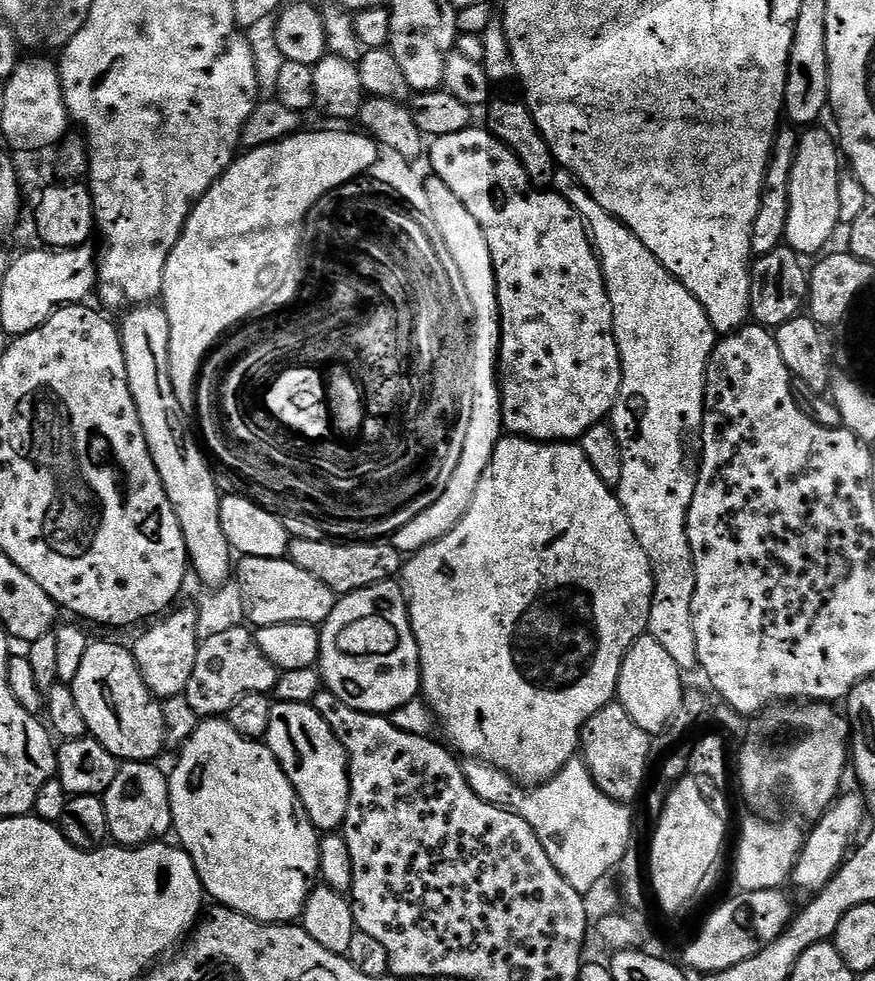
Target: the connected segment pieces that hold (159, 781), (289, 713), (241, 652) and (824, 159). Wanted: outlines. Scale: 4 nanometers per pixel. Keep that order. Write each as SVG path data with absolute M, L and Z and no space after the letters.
M124 762L118 778L102 797L106 806L109 837L121 848L138 848L165 839L173 831L168 776L152 762Z
M273 703L266 743L290 778L312 825L324 834L337 831L350 802L348 755L322 714L312 704Z
M244 626L234 630L222 630L222 634L214 634L200 641L200 649L194 662L194 674L190 674L190 682L183 694L197 717L223 717L232 709L234 702L238 702L238 698L251 692L275 693L280 672L270 662L270 658L264 656L255 635L247 630L249 631Z
M809 127L801 135L790 178L790 218L786 222L784 238L787 247L804 258L823 253L829 247L827 244L831 242L836 228L841 227L838 186L842 175L842 152L837 137L820 127Z

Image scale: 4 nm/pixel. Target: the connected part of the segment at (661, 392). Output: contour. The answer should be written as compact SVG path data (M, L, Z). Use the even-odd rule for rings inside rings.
M567 170L557 171L554 188L561 196L567 198L570 202L570 206L574 206L576 213L584 219L584 223L588 229L588 235L592 241L592 246L596 249L596 254L600 258L600 268L604 271L604 285L608 291L610 306L612 307L612 333L614 334L616 345L620 351L622 382L620 383L620 393L616 399L616 404L612 407L610 413L610 423L613 430L616 431L616 437L618 438L620 449L624 455L622 458L622 482L618 485L620 505L624 508L626 518L630 522L630 526L634 530L634 534L638 538L642 550L646 550L646 558L652 567L652 577L656 579L656 589L652 595L652 609L650 610L650 618L648 619L648 632L659 642L662 646L662 650L666 650L666 654L670 654L670 658L674 658L674 662L681 670L688 670L688 668L695 669L697 667L696 655L698 654L698 646L696 645L694 626L692 625L692 599L696 593L696 571L692 565L692 551L690 550L690 542L688 541L688 511L690 510L690 502L694 498L694 490L696 489L696 472L694 471L693 465L692 468L688 465L688 452L684 449L684 439L687 438L688 432L693 432L693 434L699 433L704 426L704 414L706 411L704 407L704 391L706 390L708 359L713 350L716 349L718 333L713 330L712 323L708 321L706 310L692 297L690 290L686 290L686 286L679 284L679 282L661 266L658 262L658 258L654 258L654 254L650 254L650 250L646 250L646 246L642 246L642 242L621 220L615 220L606 210L602 210L602 206L598 206L598 202L594 202L594 198L581 186L575 174Z

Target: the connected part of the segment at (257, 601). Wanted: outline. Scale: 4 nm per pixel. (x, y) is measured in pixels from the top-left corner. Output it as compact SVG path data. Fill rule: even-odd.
M243 557L235 565L234 580L239 584L244 599L247 623L256 624L257 629L279 624L323 625L338 599L336 593L314 578L314 574L306 574L306 570L294 566L287 558Z

